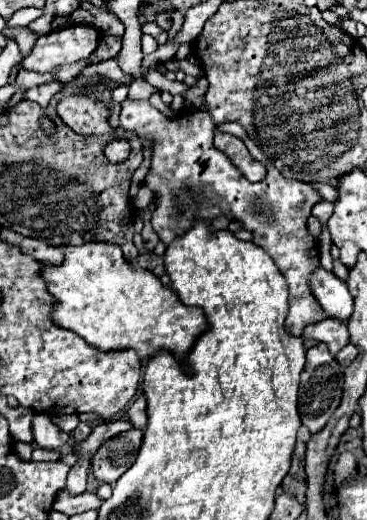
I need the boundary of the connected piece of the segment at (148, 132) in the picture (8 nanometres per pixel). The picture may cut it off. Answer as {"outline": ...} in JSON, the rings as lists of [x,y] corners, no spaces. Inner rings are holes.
{"outline":[[[126,99],[122,101],[120,127],[124,131],[136,133],[140,141],[150,141],[152,159],[150,169],[144,177],[144,185],[150,187],[156,195],[156,209],[150,221],[154,231],[166,245],[176,235],[184,233],[196,217],[212,221],[220,215],[226,215],[230,219],[236,219],[244,225],[244,229],[254,233],[252,241],[270,253],[290,285],[290,313],[286,317],[286,331],[292,335],[302,335],[304,325],[316,323],[326,317],[324,309],[320,309],[308,289],[308,277],[320,265],[320,259],[318,241],[308,233],[306,219],[310,217],[312,205],[322,199],[308,183],[282,177],[282,173],[274,165],[270,165],[264,153],[250,141],[250,137],[238,123],[224,123],[218,129],[242,139],[244,145],[248,145],[248,151],[254,153],[254,159],[264,163],[268,169],[268,175],[258,183],[244,179],[244,175],[230,163],[230,159],[212,145],[216,125],[206,109],[194,109],[184,111],[178,117],[166,117],[148,101]],[[174,197],[178,197],[180,211],[174,209]]]}

